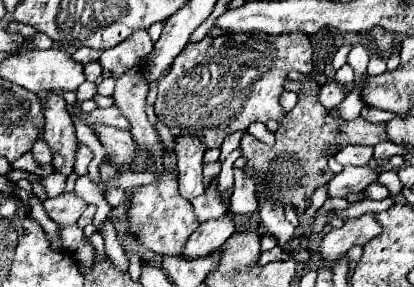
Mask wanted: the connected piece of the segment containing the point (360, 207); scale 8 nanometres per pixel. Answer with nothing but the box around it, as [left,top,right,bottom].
[336,197,395,221]

